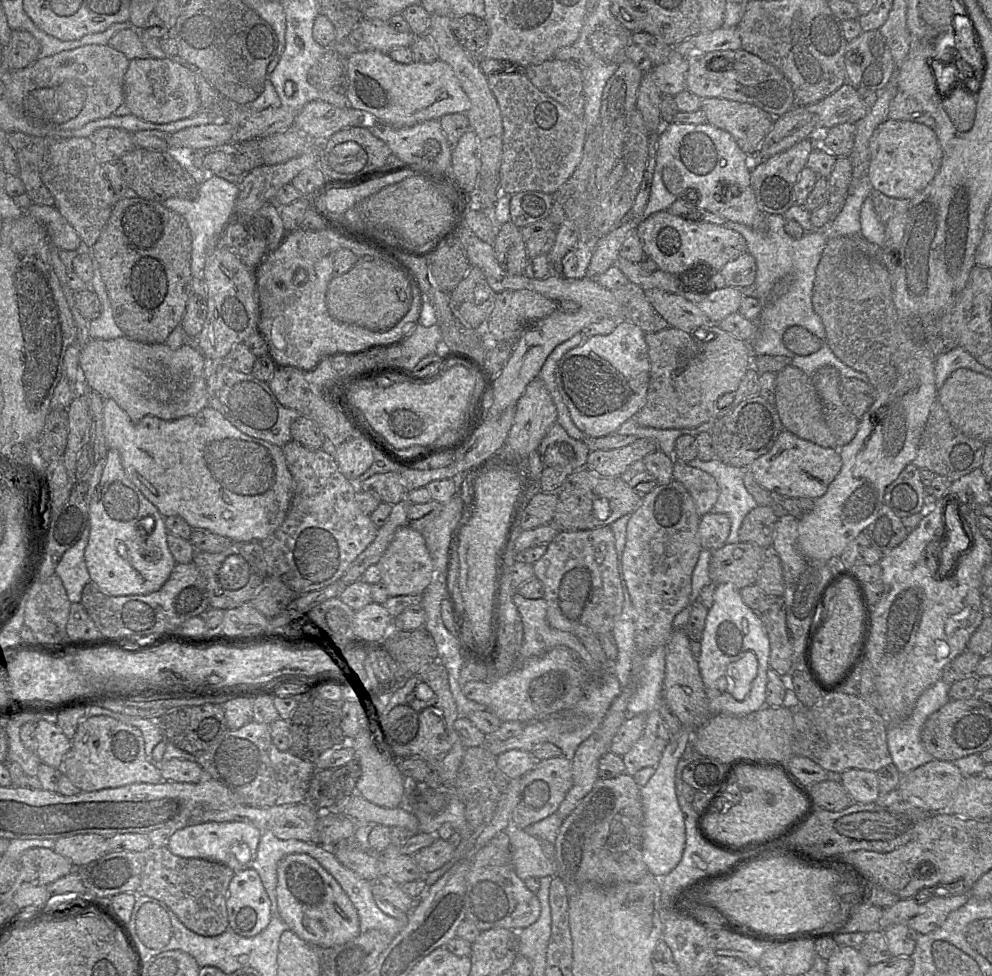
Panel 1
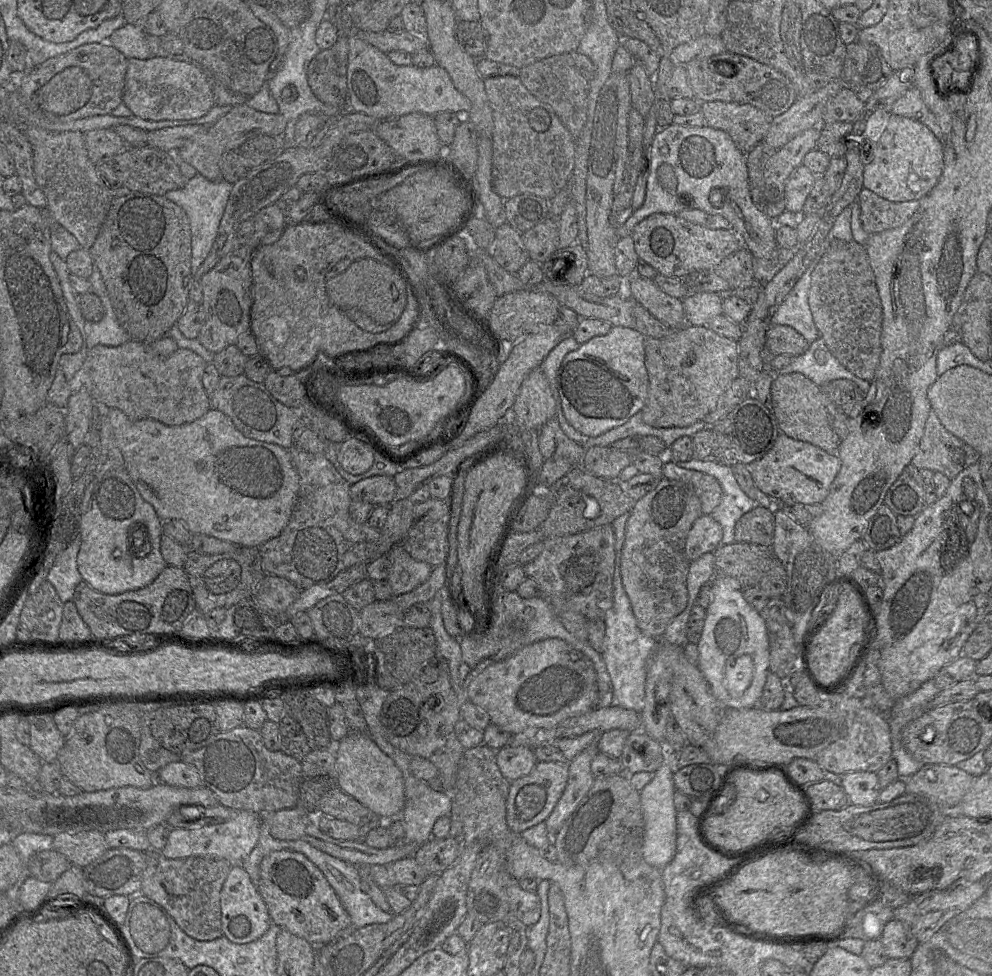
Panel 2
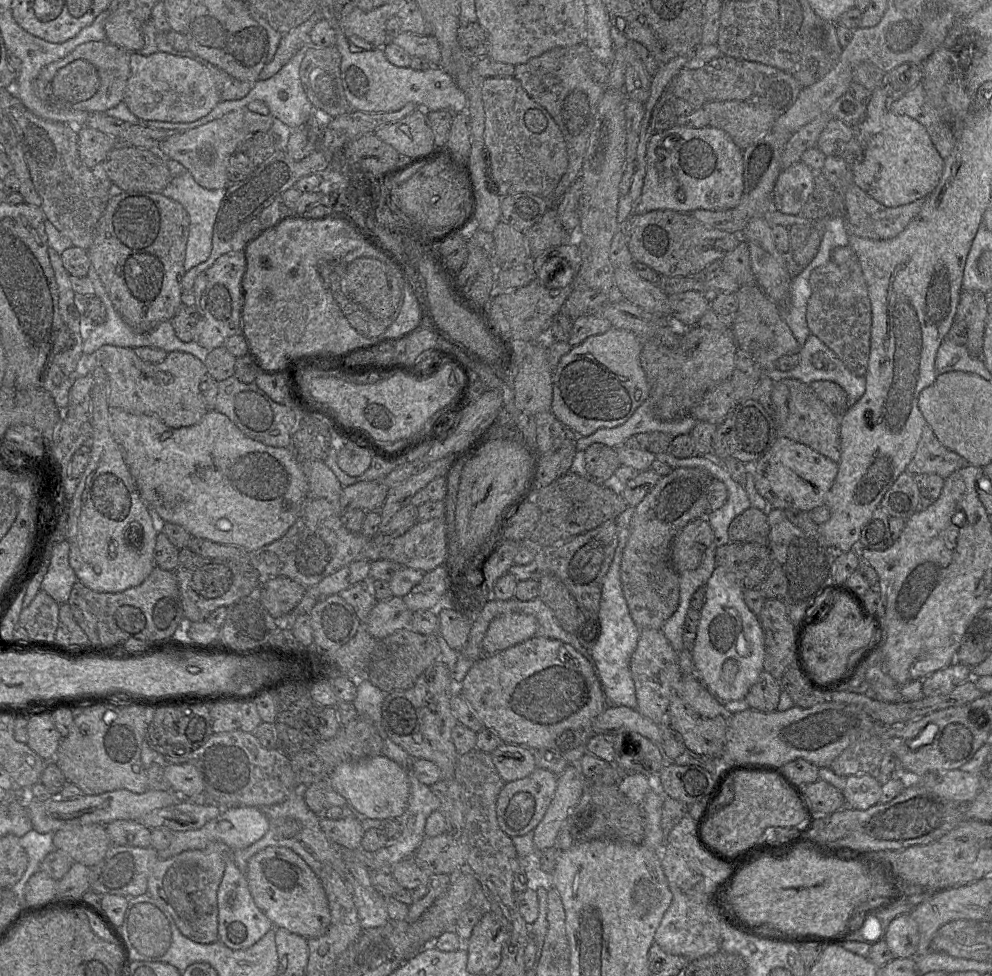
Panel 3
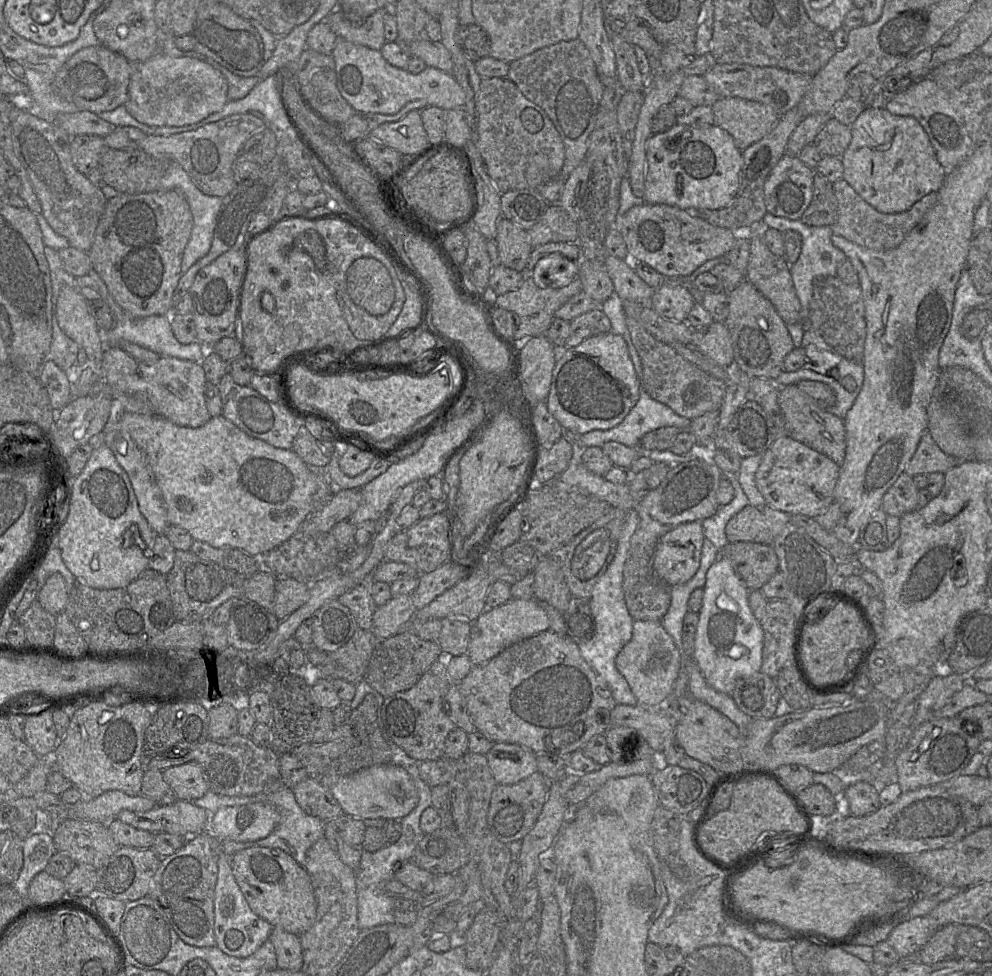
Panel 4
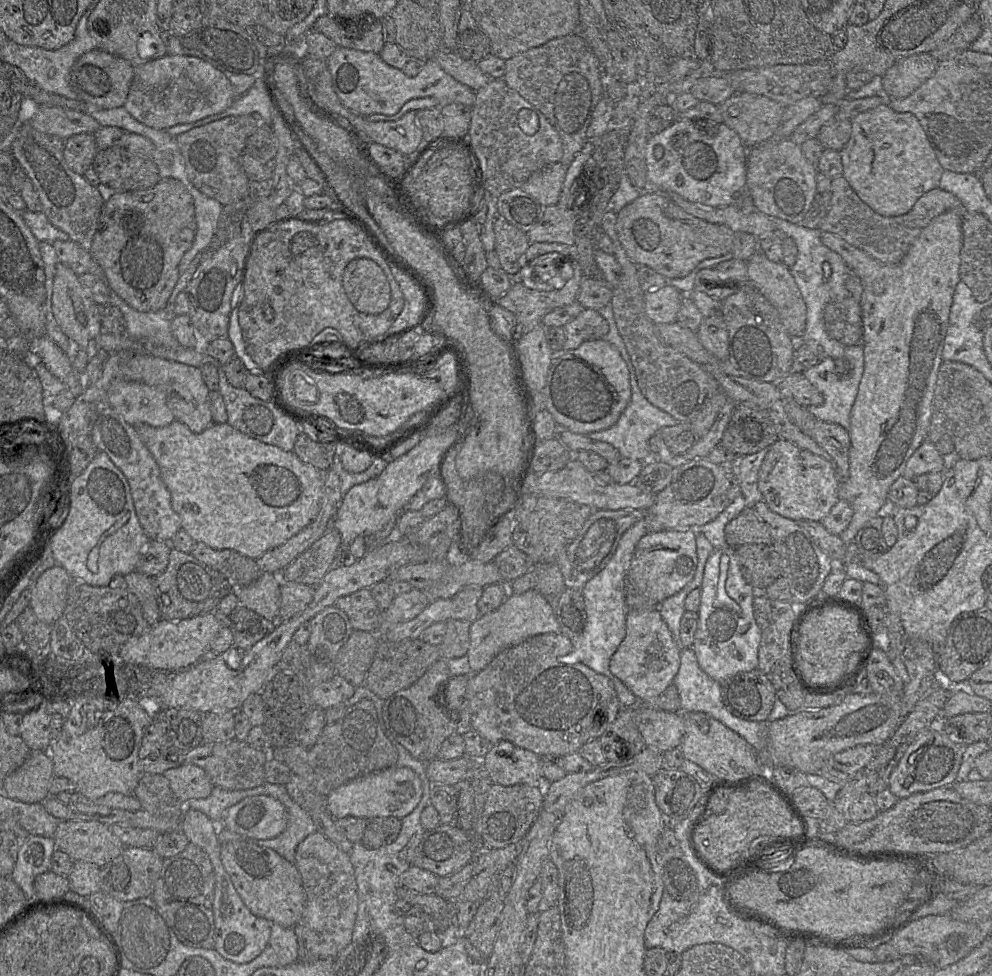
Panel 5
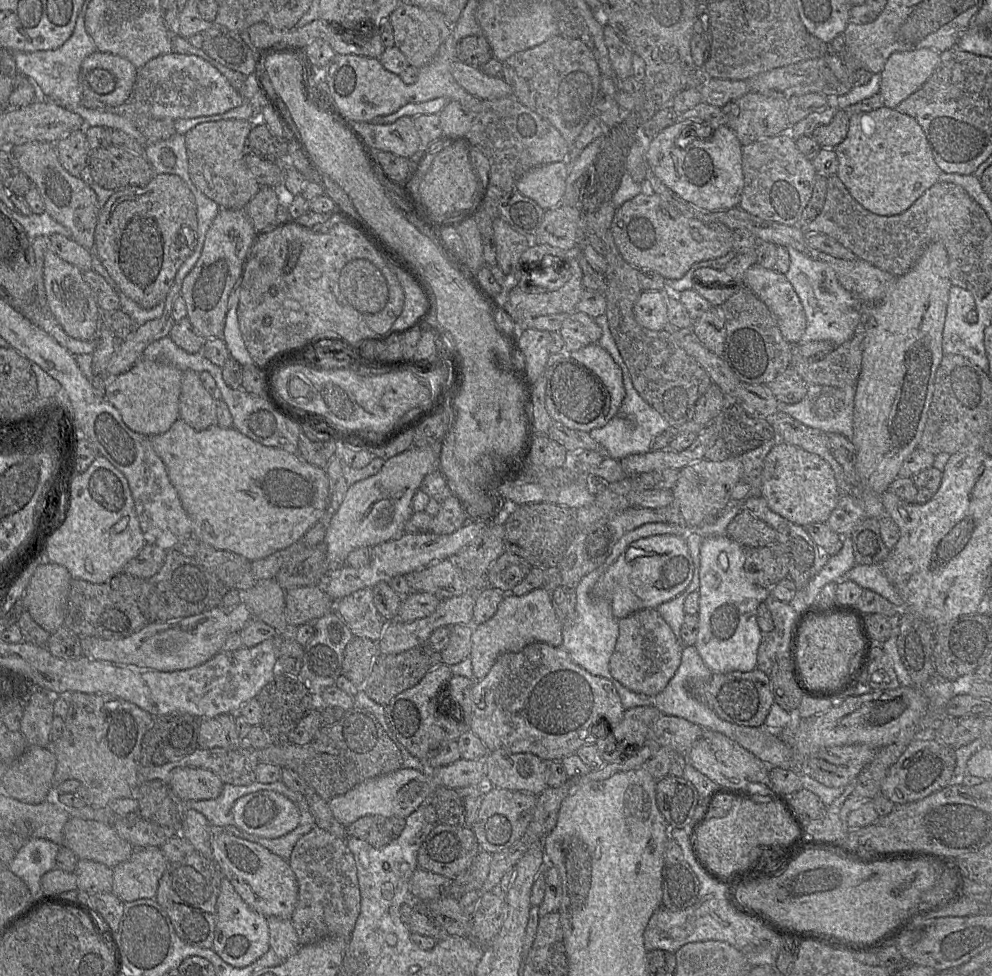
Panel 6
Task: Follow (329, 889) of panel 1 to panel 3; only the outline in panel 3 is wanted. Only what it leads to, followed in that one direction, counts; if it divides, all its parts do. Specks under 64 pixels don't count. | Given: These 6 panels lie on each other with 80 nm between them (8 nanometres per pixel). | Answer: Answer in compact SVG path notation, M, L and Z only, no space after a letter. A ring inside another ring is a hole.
M266 847L253 855L245 877L256 906L274 927L284 928L306 939L323 935L331 914L325 890L313 870L294 851L285 847Z

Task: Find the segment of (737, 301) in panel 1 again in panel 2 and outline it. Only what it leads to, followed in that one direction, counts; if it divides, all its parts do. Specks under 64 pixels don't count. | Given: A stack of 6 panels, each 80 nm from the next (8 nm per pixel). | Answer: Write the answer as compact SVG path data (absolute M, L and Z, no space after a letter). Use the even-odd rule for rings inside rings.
M697 292L684 297L682 302L688 324L705 326L711 318L723 314L723 297L715 292Z

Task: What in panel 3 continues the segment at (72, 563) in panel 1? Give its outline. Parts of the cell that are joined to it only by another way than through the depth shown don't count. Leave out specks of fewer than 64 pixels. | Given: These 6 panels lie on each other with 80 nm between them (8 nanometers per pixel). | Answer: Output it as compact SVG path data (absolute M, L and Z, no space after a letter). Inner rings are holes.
M64 540L57 543L51 552L48 571L41 583L40 590L45 591L58 604L67 603L77 577L69 564L69 543Z

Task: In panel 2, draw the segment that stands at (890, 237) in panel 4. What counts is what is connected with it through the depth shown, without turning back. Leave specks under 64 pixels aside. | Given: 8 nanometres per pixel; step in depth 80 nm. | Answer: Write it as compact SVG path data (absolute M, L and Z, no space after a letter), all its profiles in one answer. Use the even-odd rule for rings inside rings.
M865 187L860 191L857 202L861 210L861 225L869 235L902 226L919 208L919 200L891 202Z

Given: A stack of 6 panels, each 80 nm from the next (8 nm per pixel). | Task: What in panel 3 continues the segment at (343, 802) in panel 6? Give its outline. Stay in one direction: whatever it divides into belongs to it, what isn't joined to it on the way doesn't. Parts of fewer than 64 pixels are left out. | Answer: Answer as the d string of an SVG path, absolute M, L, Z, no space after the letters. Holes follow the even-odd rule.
M384 755L342 763L325 779L362 818L398 819L407 808L410 793L407 772L399 764Z

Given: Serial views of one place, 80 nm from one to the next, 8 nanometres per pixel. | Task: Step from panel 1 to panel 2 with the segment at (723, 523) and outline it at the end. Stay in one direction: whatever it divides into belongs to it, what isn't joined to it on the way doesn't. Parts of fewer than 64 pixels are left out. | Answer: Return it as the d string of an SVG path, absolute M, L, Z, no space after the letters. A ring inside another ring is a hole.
M702 514L691 526L685 540L685 554L692 562L708 552L714 552L721 544L722 526L710 514Z

